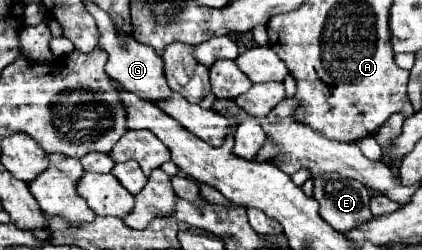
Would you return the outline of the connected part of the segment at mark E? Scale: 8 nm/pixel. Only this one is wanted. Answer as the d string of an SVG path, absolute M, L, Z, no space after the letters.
M336 173L322 175L322 177L314 179L314 197L320 203L320 217L340 233L356 229L356 227L360 227L372 219L372 213L368 207L370 193L360 181L354 181L354 179L336 175Z

